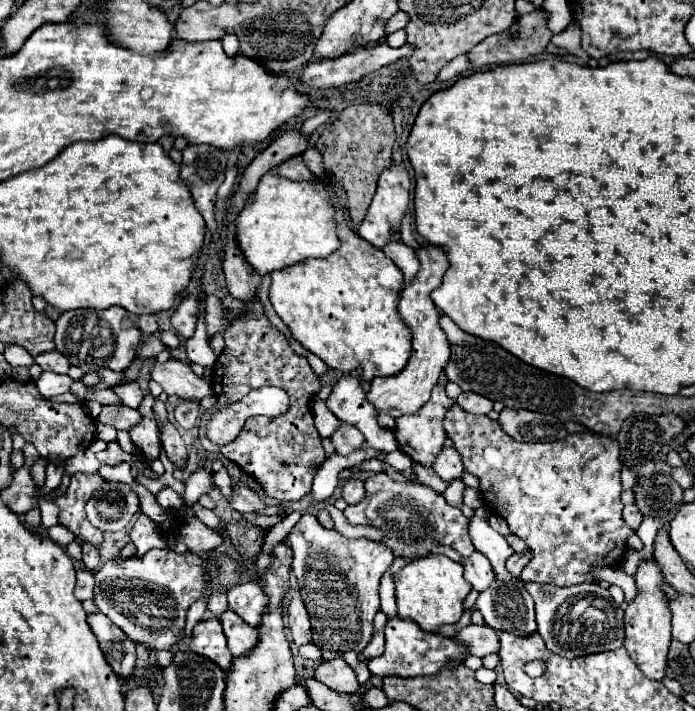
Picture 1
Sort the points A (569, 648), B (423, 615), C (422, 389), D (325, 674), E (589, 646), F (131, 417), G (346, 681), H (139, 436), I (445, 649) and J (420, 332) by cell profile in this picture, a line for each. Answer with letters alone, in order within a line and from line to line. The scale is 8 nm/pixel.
A E
B
C J
D G
F
H
I

